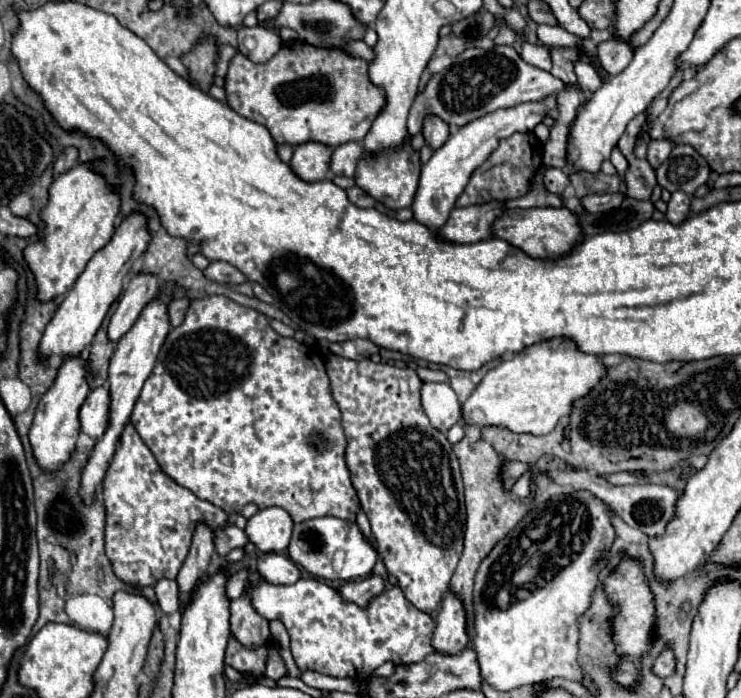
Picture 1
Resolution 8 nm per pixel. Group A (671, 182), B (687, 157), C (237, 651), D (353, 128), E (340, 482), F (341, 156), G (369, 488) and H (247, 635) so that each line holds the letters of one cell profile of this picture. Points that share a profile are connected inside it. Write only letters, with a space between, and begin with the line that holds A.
A B
C
D
E
F
G
H

